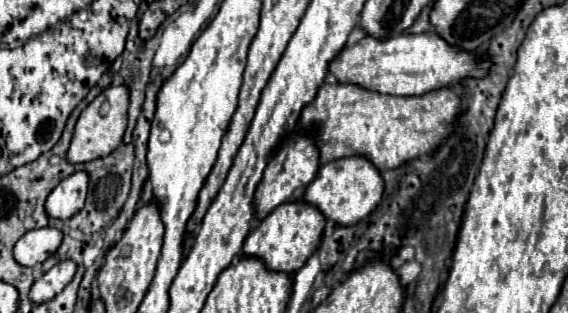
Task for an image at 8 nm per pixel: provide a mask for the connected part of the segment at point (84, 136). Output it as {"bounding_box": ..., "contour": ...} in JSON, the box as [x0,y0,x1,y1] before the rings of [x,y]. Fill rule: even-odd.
{"bounding_box":[67,83,129,163],"contour":[[[125,83],[111,85],[105,91],[101,91],[77,119],[73,141],[67,151],[69,163],[85,163],[99,157],[107,157],[121,143],[121,137],[127,127],[127,109],[129,109],[129,87]]]}

